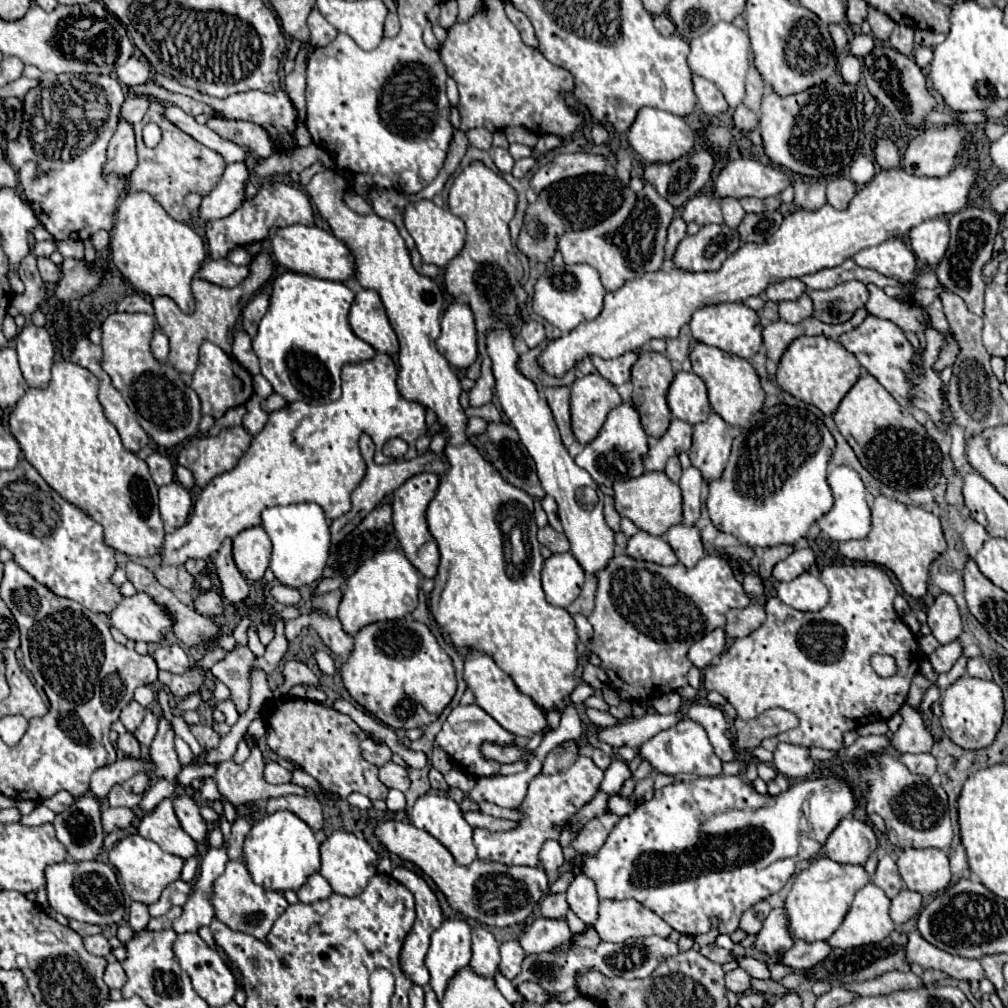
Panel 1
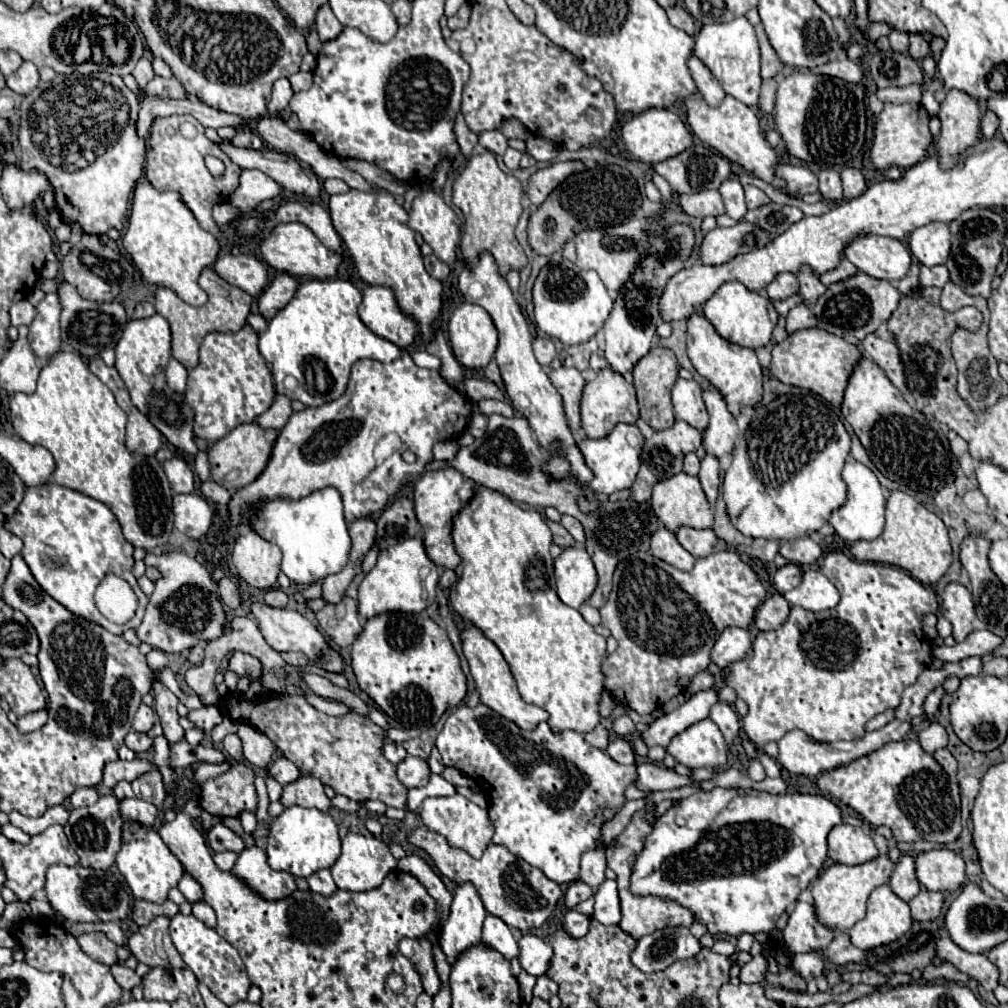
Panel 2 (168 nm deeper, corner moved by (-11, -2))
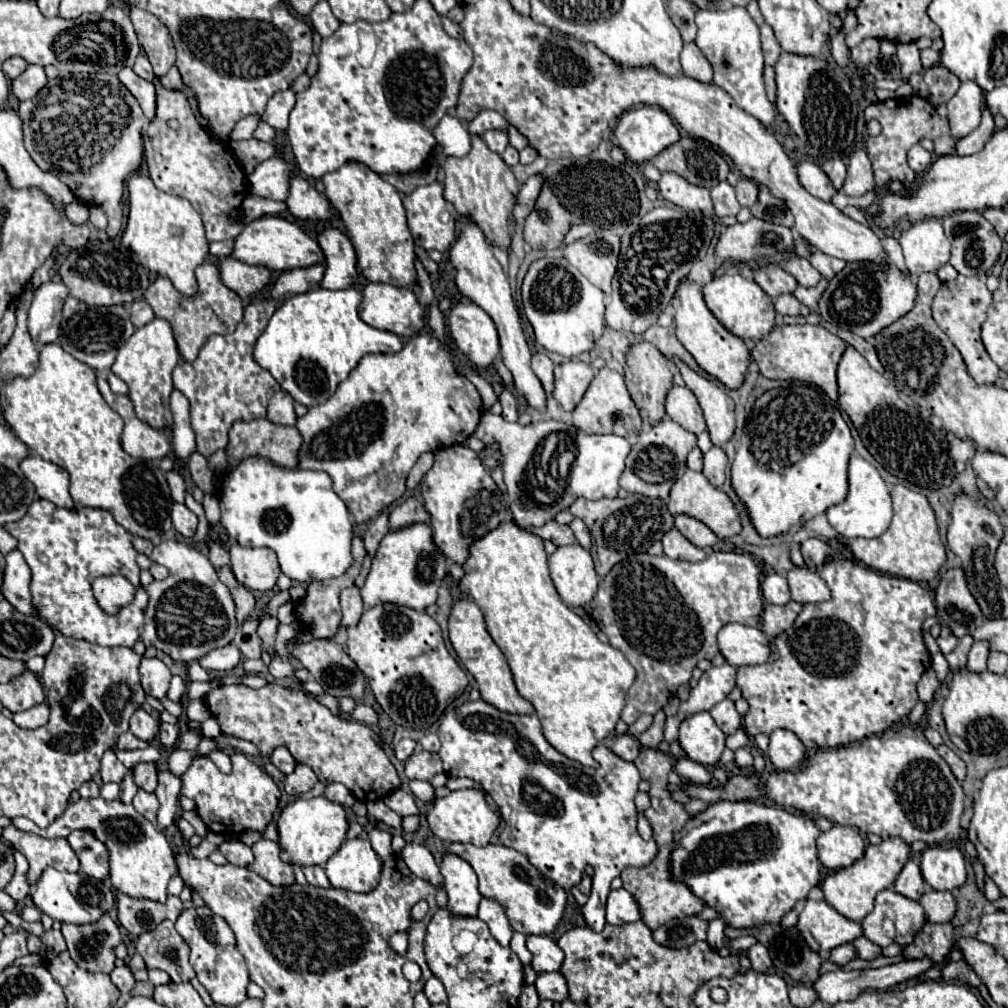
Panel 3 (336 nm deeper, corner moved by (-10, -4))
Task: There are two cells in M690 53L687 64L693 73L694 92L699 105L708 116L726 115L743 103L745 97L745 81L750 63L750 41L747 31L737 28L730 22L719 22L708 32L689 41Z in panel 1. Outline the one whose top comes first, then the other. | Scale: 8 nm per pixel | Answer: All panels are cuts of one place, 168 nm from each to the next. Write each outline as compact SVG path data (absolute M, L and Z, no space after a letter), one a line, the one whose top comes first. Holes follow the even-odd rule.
M719 22L708 32L689 41L690 53L687 64L693 75L702 76L710 80L728 102L732 111L743 103L745 97L745 81L750 63L750 41L747 31L737 28L730 22Z
M693 75L692 81L700 112L704 110L704 114L708 114L708 116L720 116L724 112L727 112L726 115L730 114L731 110L724 95L710 80Z

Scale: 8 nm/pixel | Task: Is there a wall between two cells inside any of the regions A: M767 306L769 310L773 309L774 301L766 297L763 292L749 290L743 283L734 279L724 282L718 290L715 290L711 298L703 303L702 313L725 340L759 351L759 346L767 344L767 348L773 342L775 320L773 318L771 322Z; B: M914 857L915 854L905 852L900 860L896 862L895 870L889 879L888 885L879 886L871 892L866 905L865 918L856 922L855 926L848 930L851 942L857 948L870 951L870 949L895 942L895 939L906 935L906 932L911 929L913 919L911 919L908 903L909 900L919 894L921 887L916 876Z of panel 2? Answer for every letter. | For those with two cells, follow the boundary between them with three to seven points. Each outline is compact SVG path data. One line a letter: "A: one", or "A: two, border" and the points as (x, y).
A: one
B: two, border (887, 885), (898, 895), (908, 902)

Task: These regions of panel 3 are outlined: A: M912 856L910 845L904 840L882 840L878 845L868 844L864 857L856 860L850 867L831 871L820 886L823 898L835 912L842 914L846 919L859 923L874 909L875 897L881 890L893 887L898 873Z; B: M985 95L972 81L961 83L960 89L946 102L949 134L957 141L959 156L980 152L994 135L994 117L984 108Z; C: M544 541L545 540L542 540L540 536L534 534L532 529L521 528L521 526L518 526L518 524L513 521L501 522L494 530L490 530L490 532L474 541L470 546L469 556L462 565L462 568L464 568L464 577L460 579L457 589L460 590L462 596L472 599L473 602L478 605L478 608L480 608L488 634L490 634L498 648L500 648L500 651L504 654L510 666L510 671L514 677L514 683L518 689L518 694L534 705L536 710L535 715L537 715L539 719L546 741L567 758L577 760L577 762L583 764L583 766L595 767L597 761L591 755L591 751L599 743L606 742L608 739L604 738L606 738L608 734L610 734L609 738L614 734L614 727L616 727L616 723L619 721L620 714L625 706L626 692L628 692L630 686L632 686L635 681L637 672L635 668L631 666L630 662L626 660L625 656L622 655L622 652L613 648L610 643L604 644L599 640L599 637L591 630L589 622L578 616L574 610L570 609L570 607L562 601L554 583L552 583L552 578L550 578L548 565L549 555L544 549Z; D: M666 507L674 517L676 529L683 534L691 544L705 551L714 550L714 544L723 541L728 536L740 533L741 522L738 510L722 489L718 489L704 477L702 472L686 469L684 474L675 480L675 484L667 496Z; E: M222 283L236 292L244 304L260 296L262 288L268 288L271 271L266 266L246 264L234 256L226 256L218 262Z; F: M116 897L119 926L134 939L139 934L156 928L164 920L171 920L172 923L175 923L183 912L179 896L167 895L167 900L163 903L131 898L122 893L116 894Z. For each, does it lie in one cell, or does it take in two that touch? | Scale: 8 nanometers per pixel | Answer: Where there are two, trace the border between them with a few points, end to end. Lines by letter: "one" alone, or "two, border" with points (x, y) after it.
A: one
B: two, border (984, 108), (981, 111), (979, 124), (957, 141)
C: one
D: two, border (674, 517), (679, 514), (685, 514), (698, 519), (720, 540)
E: one
F: one

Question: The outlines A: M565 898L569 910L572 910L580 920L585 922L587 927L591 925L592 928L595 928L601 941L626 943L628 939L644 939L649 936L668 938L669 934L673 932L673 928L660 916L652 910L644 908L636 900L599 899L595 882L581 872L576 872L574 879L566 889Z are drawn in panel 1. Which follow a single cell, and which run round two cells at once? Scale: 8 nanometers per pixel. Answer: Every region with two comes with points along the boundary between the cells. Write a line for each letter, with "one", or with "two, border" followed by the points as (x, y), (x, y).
A: two, border (599, 899), (597, 914), (591, 925)

